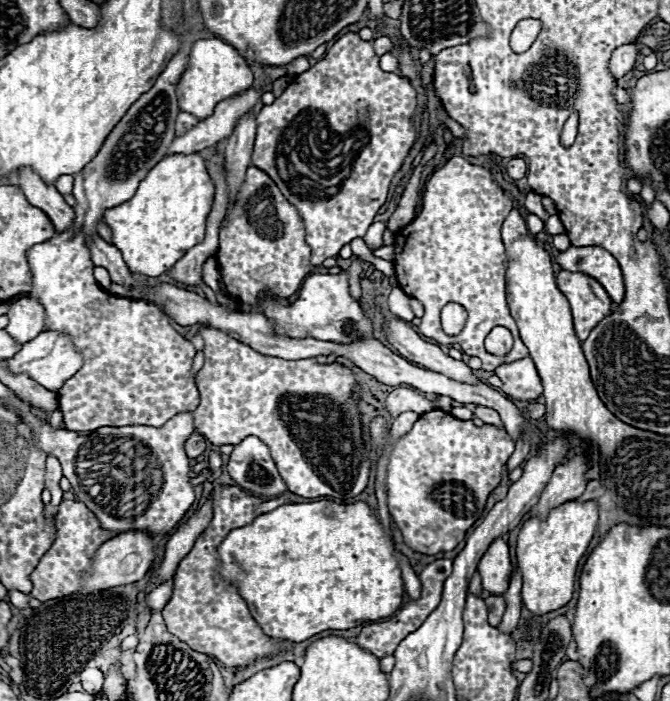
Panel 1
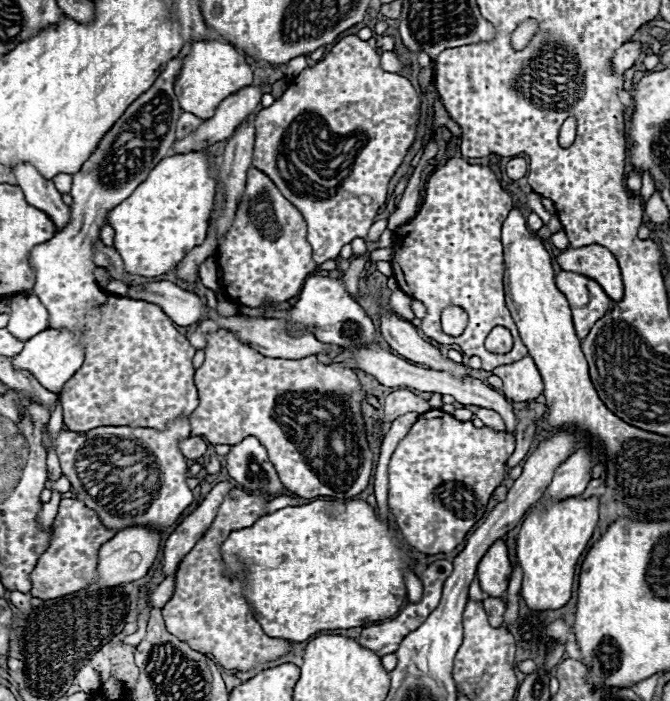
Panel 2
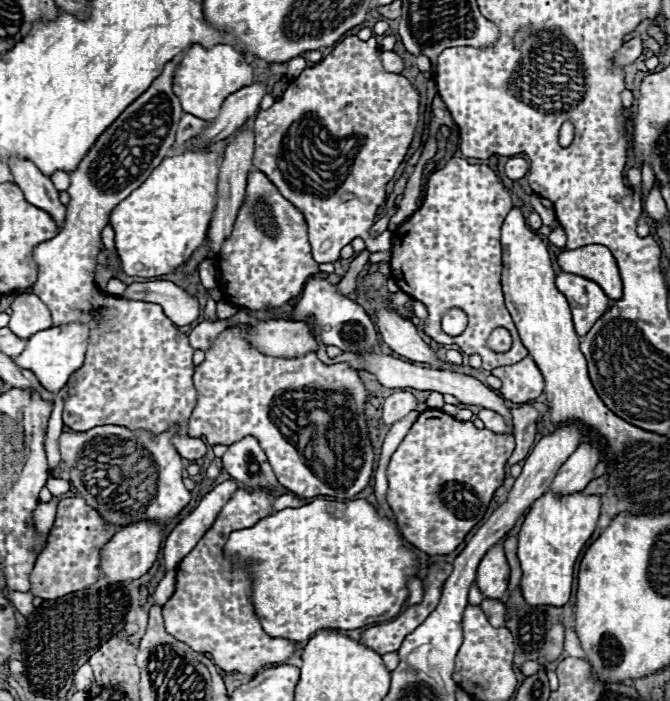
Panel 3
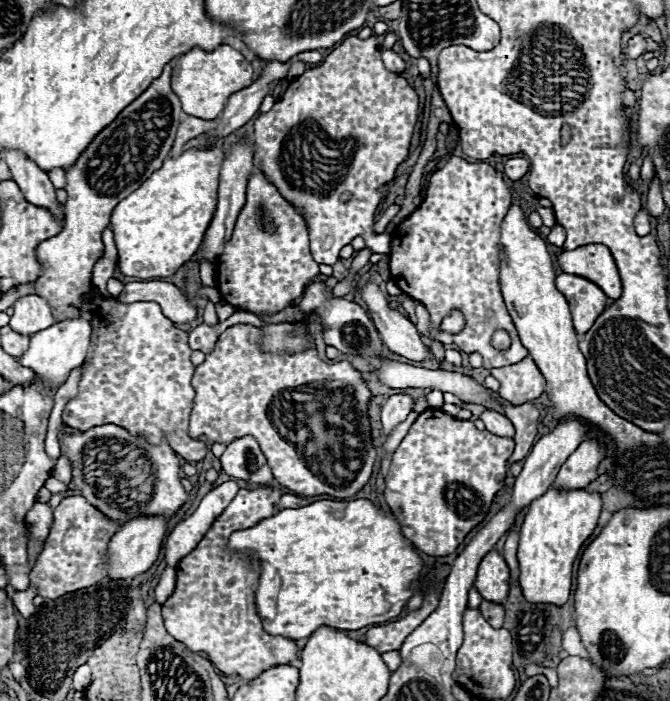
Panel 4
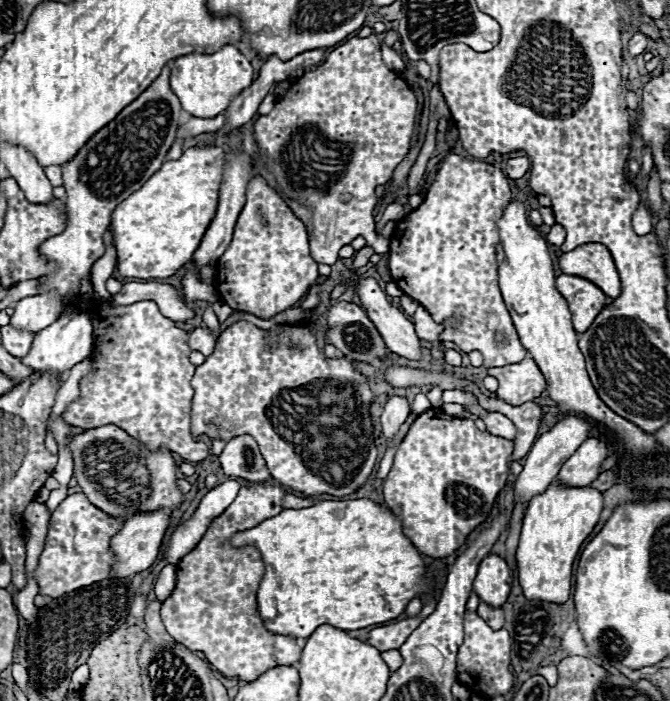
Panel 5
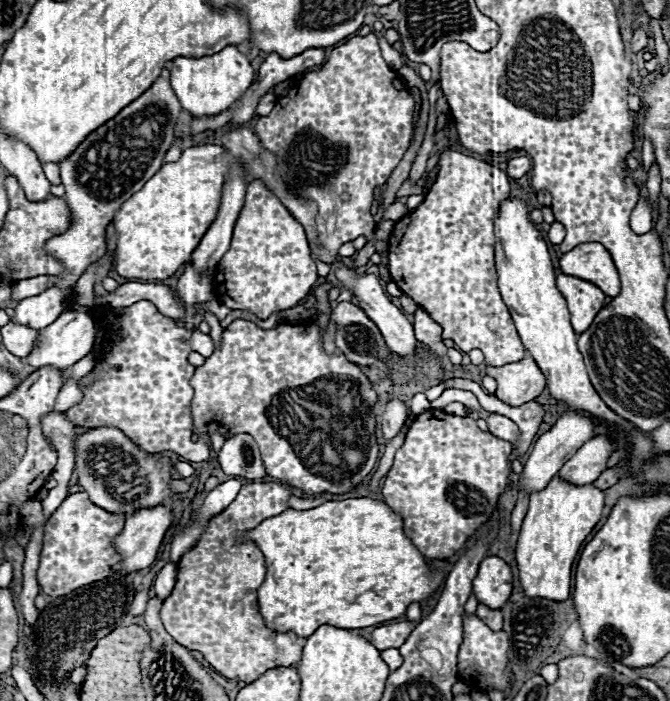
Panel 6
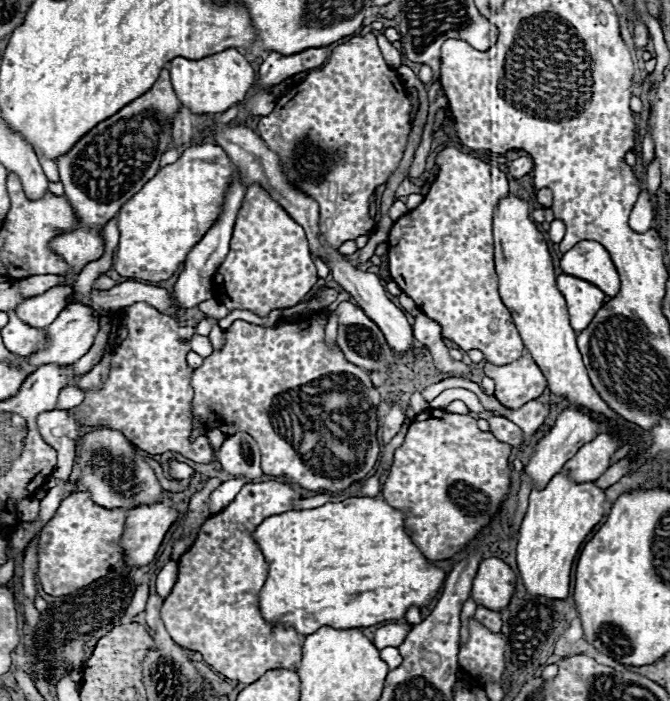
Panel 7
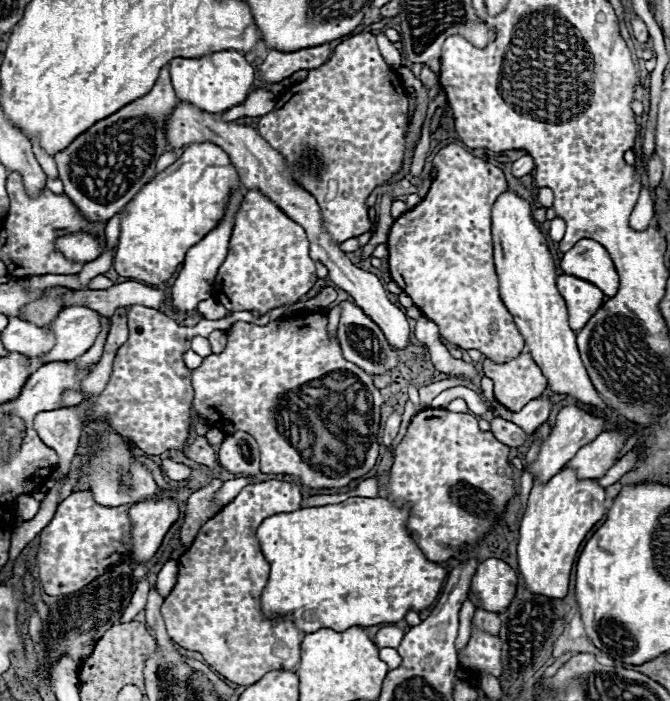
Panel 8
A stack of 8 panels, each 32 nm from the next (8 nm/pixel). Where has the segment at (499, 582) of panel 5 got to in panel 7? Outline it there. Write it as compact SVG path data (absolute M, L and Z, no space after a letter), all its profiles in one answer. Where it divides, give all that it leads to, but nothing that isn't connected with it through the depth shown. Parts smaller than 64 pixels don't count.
M486 558L480 562L478 574L472 584L472 598L476 604L490 610L502 610L514 592L514 572L500 558Z

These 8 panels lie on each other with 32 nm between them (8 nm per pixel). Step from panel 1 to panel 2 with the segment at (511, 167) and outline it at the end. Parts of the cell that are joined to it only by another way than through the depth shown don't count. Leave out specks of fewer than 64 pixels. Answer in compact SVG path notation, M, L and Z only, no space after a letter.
M512 158L508 164L506 164L506 174L512 178L512 180L520 180L526 176L526 170L528 170L528 164L524 158Z

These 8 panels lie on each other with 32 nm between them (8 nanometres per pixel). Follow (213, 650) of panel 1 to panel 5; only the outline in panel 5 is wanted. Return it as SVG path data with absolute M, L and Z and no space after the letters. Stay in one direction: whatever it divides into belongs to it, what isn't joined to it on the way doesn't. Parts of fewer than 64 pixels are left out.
M256 484L252 488L240 488L234 502L218 518L214 518L214 522L210 524L210 528L206 530L206 534L198 542L198 546L180 560L180 564L177 565L176 588L174 588L172 596L162 602L162 620L164 620L168 634L174 640L178 640L180 644L184 644L186 648L190 648L194 652L204 652L206 660L228 678L240 678L244 682L250 682L250 680L256 680L262 672L266 672L270 668L290 666L292 662L300 660L302 648L298 646L298 640L292 636L270 634L264 628L262 618L258 614L256 590L258 590L258 584L260 584L262 572L264 572L258 550L236 550L230 546L230 536L234 532L254 528L262 520L282 512L284 510L282 498L286 494L288 492L282 486L274 486L274 484Z

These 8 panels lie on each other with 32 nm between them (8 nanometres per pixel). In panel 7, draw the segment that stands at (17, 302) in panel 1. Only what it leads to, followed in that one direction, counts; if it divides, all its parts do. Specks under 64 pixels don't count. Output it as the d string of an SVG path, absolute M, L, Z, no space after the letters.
M54 286L54 288L46 290L40 296L26 298L16 308L16 316L24 324L30 324L34 328L46 328L68 306L68 302L66 302L66 296L68 294L72 294L72 288L70 286Z

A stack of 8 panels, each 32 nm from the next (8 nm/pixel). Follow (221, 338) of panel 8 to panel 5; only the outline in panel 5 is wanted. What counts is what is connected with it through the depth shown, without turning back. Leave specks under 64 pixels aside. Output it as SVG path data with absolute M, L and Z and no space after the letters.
M209 304L203 314L203 322L214 332L216 339L220 335L220 322Z

